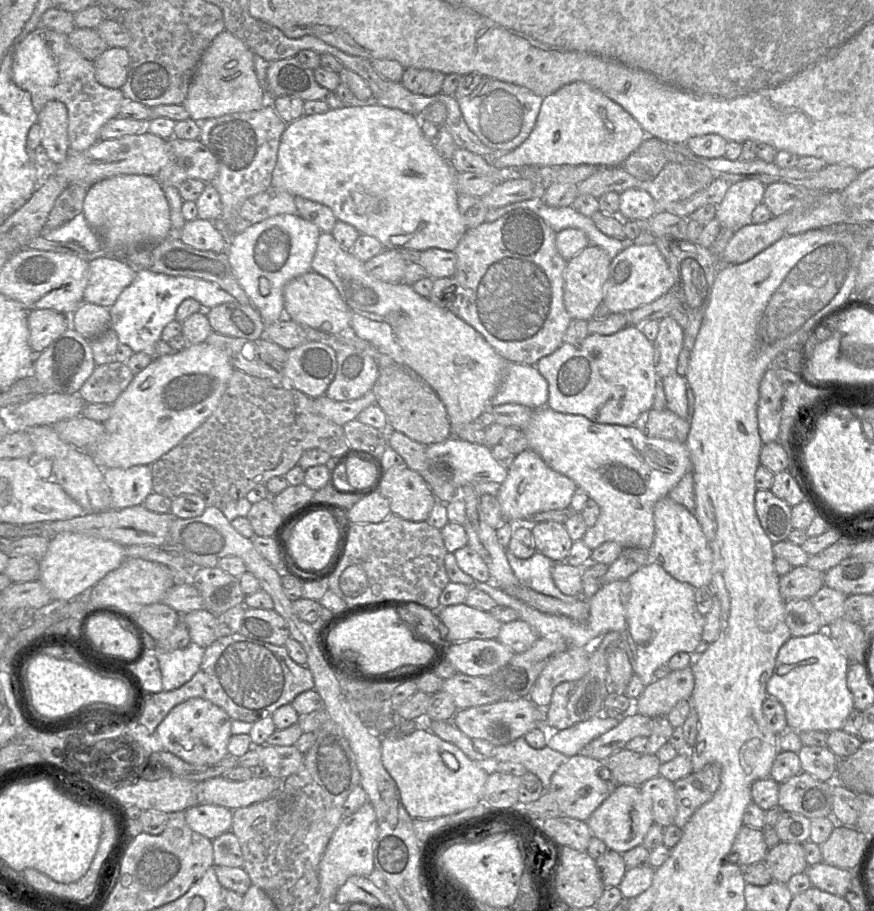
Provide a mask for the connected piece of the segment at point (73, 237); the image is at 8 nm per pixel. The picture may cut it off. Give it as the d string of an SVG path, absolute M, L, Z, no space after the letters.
M83 212L57 229L45 230L44 227L40 236L53 242L75 242L89 253L102 252L102 243L89 226Z

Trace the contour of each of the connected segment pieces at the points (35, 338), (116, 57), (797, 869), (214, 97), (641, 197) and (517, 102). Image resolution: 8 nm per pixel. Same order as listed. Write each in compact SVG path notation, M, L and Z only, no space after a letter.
M50 309L28 312L29 344L34 354L42 352L69 327L65 314Z
M108 48L95 60L95 79L101 85L117 89L127 80L130 57L126 48Z
M780 842L769 849L764 863L768 867L773 881L787 884L796 874L804 873L808 868L803 845L800 843Z
M228 30L219 33L203 53L187 96L182 106L189 113L190 119L201 123L209 118L217 118L226 114L256 111L263 108L268 102L267 94L259 83L255 72L253 51L238 37Z
M631 188L619 196L618 216L624 221L647 221L659 211L654 199L644 190Z
M482 77L480 83L466 96L458 99L462 115L470 130L490 148L512 151L531 134L543 97L517 84Z

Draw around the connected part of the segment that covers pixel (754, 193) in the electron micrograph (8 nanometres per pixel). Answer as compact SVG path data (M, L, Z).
M756 179L731 184L716 208L715 218L721 227L735 232L752 223L752 212L758 204L763 203L765 188L766 186Z

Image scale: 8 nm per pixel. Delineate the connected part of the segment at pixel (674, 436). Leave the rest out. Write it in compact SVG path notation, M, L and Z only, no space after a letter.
M650 410L642 413L633 424L644 435L650 438L661 438L685 443L690 431L690 423L669 410Z

